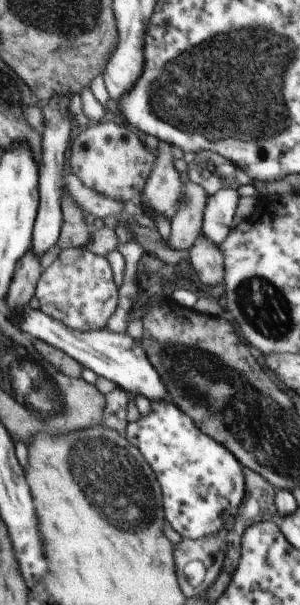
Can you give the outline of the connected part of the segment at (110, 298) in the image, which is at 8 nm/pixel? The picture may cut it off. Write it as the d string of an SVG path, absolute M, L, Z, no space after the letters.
M85 246L60 249L40 276L34 295L44 314L80 332L102 330L116 308L116 286L108 261L87 251Z

